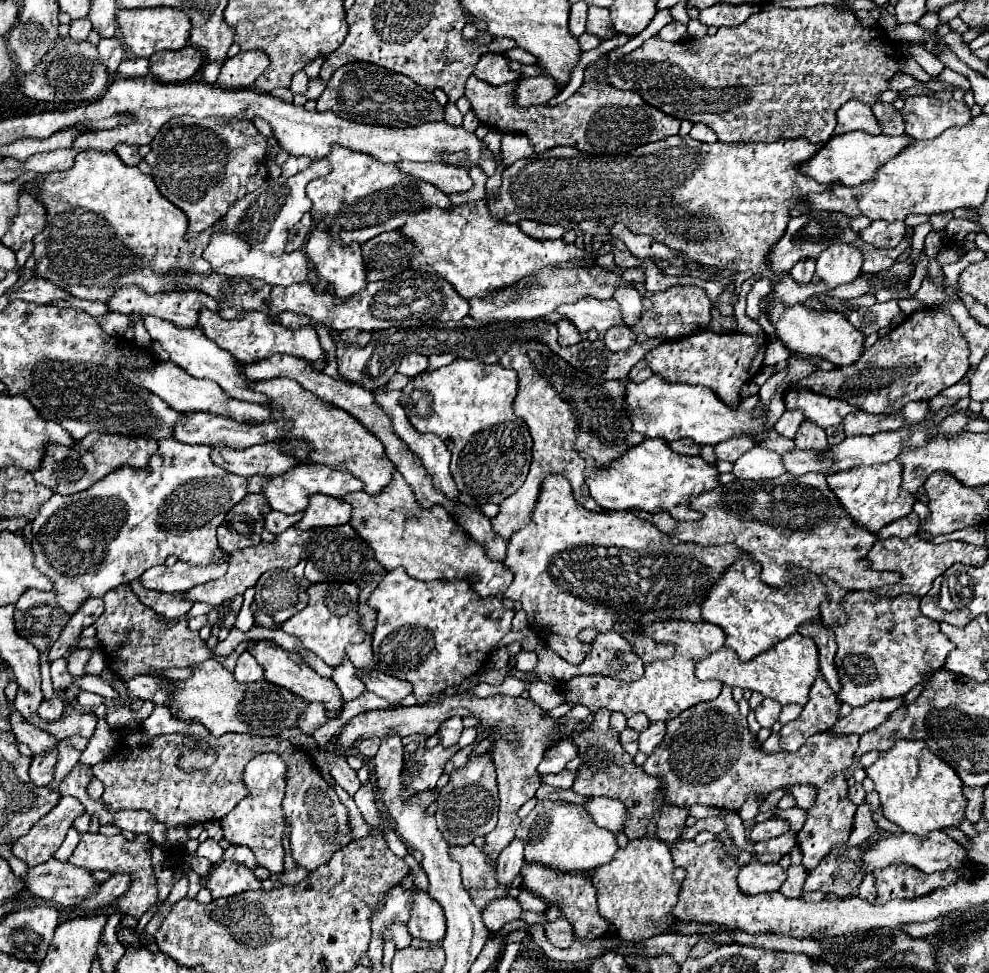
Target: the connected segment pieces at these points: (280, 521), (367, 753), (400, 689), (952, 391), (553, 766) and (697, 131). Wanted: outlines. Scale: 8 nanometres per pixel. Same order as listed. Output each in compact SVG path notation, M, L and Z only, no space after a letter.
M272 510L272 512L268 512L268 514L266 514L264 528L266 528L266 530L270 530L272 534L282 534L282 532L284 532L284 530L288 530L290 526L294 526L300 518L302 518L302 512L292 514L292 516L286 516L286 514L282 514L282 512Z
M366 738L366 740L362 740L362 742L358 744L358 750L360 750L360 754L362 754L364 758L374 758L374 754L378 752L379 746L379 738Z
M374 672L372 676L362 674L362 680L366 684L366 690L386 698L392 704L398 704L400 700L404 700L408 694L412 694L412 684L394 676L386 676L382 672Z
M965 379L960 382L944 389L939 394L944 395L948 398L962 399L969 396L970 387Z
M570 738L558 740L552 748L546 750L542 762L538 764L538 772L540 774L558 774L574 758L576 758L576 746L574 746L574 742Z
M694 124L694 126L692 126L692 130L690 130L690 136L692 136L694 140L698 140L698 142L708 142L708 144L718 142L716 132L714 132L712 128L704 126L704 124Z

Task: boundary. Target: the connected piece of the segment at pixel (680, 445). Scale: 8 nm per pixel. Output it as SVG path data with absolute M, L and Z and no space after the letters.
M689 438L669 442L669 446L672 450L686 454L686 456L700 456L700 446Z

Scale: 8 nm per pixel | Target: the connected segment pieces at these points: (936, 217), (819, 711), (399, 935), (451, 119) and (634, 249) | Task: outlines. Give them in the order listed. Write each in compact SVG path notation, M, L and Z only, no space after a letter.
M938 212L938 214L932 214L932 216L930 216L930 224L932 224L934 230L942 230L942 228L946 228L946 224L948 224L952 218L954 218L952 212Z
M818 674L814 686L810 688L810 696L802 714L782 728L780 748L786 752L796 752L806 742L806 738L810 738L816 732L830 730L838 722L838 718L840 700L832 692L824 676Z
M396 924L390 930L386 930L386 938L384 940L392 940L396 944L396 948L408 948L412 936L406 930L406 924Z
M448 102L448 104L446 104L446 116L444 116L444 120L446 120L448 124L452 124L452 126L462 126L462 118L464 118L464 114L456 108L456 104Z
M614 226L614 230L610 230L610 234L616 236L616 238L620 238L620 240L626 244L626 248L628 248L634 256L638 256L638 258L642 258L642 260L646 260L646 258L672 260L672 258L678 256L678 254L674 254L674 250L670 250L668 246L662 246L662 244L654 242L652 238L646 238L644 234L632 234L630 230L626 230L626 226Z

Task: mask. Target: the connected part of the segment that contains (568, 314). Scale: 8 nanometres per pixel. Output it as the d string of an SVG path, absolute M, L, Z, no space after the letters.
M582 298L580 302L558 306L556 312L570 320L580 332L588 332L594 328L598 334L604 334L610 326L622 326L622 316L618 310L618 302L614 302L614 298Z

